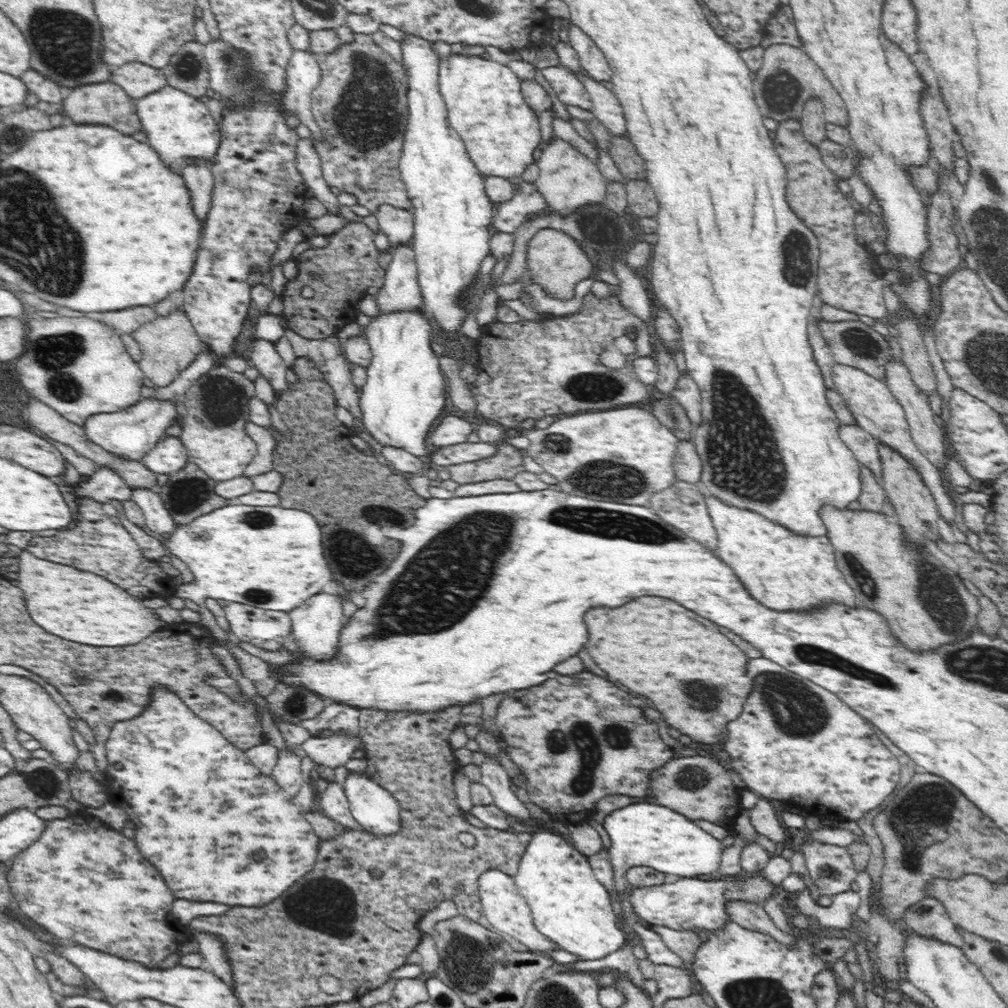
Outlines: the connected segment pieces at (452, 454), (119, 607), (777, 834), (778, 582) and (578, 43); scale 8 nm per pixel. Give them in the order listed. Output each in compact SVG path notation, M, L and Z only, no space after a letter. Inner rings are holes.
M486 442L454 444L444 446L431 454L432 465L437 469L446 469L448 466L463 464L491 458L496 454L496 444Z
M27 550L18 558L18 587L26 599L31 619L60 638L90 646L128 647L166 625L152 609L142 605L141 599L126 594L102 576L40 560Z
M760 798L755 806L748 809L747 812L756 833L766 836L775 843L785 840L783 823L780 822L780 818L778 818L769 799Z
M704 495L704 500L706 500L711 521L716 526L715 531L718 530L720 544L718 544L716 556L720 556L720 560L724 558L724 564L728 564L734 570L734 574L744 584L746 592L754 600L758 600L762 606L766 606L770 610L778 610L778 612L796 612L796 610L806 612L812 608L820 608L822 604L828 604L828 602L836 602L836 604L844 604L844 606L852 606L852 608L857 606L854 590L843 578L843 574L836 564L834 547L827 536L799 536L783 526L766 520L764 516L758 516L756 512L726 506L713 496Z
M576 25L570 28L568 38L568 43L578 54L582 72L599 83L610 81L613 72L597 44L580 28L576 28Z

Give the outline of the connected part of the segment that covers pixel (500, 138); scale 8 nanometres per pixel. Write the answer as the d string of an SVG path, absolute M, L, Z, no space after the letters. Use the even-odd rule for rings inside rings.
M452 54L440 62L438 88L446 103L449 123L464 141L468 156L479 173L484 177L520 178L534 159L533 152L539 150L541 138L537 114L524 100L520 78L509 67L487 60L486 56Z

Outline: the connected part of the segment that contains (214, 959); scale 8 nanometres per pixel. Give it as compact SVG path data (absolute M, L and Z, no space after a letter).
M182 926L194 936L198 941L200 955L202 955L202 969L207 969L208 972L214 973L218 978L221 978L227 985L234 990L233 972L229 960L227 959L226 951L224 951L224 943L219 936L192 930L188 926Z

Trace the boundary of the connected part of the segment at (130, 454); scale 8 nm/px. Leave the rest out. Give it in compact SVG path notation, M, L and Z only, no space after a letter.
M156 398L141 399L133 406L120 410L119 412L101 413L90 416L90 419L86 420L82 428L86 432L88 439L92 440L92 442L104 450L119 457L125 456L126 459L142 461L142 458L155 447L155 444L166 436L167 429L173 426L177 418L176 404L174 401L175 400L157 400Z

